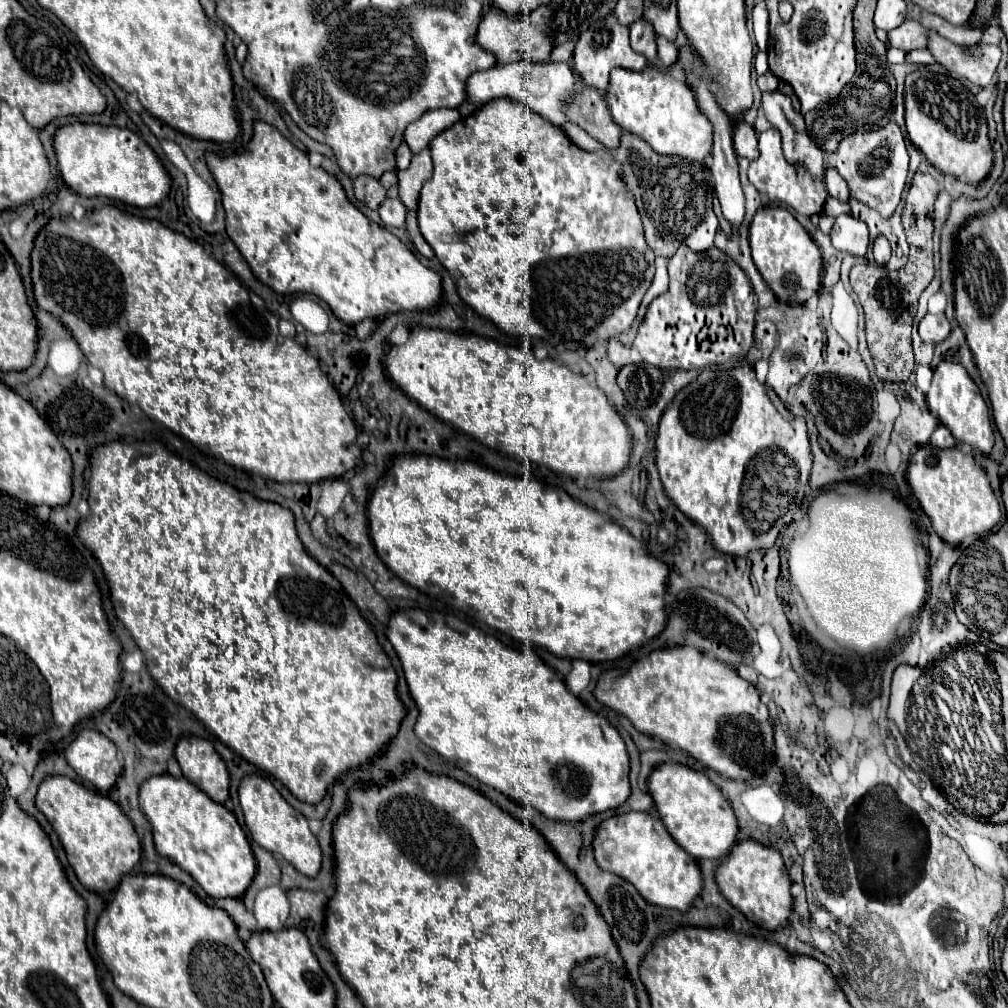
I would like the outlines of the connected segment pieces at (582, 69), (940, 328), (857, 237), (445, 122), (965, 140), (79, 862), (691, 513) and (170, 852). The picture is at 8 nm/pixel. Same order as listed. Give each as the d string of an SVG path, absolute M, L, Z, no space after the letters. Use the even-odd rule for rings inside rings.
M610 12L606 18L600 18L598 22L594 22L594 26L590 26L590 30L582 32L576 42L576 48L574 48L574 70L582 76L584 84L598 88L600 94L606 92L608 76L610 76L612 68L642 70L646 64L648 64L648 60L630 48L628 28L622 26L618 22L618 18L614 18L614 12Z
M942 312L940 314L926 314L920 320L918 330L920 330L922 340L938 344L938 342L942 342L950 334L950 322L946 320L946 316Z
M840 214L836 218L830 238L836 250L852 254L852 256L864 256L870 242L866 222L854 218L852 214Z
M450 108L428 110L418 120L414 120L410 126L406 126L404 140L408 148L416 154L422 148L426 148L434 136L438 136L440 132L444 132L448 126L452 126L458 120L460 120L458 110L450 110Z
M920 68L906 78L906 128L912 144L944 174L966 182L982 182L992 168L992 146L986 138L984 108L952 74Z
M48 776L38 788L36 806L56 830L70 866L88 890L96 894L112 894L122 876L138 866L142 858L138 834L130 818L126 818L114 800L70 780L68 776Z
M742 364L742 366L728 366L728 368L706 368L698 374L696 380L692 380L688 386L684 386L674 396L674 400L670 402L670 406L664 410L664 414L660 418L660 426L658 426L658 434L656 434L656 466L660 472L660 480L664 484L664 492L676 504L676 508L682 514L686 514L690 520L694 520L696 524L706 528L714 540L714 546L720 552L732 554L732 556L746 556L750 550L772 548L778 538L778 532L782 530L782 526L786 526L784 518L786 518L788 510L798 508L802 504L802 500L806 496L806 488L808 488L808 476L812 470L812 452L810 452L810 444L808 444L806 422L802 422L802 418L790 414L790 410L786 410L786 416L780 414L778 408L768 398L766 386L756 380L754 368L748 364Z
M160 774L140 786L140 806L154 828L154 844L160 856L182 866L214 898L242 898L254 880L254 854L236 816L222 804L214 804L186 778Z

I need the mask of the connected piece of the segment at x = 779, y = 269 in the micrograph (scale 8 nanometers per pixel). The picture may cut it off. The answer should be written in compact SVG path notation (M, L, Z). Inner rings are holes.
M780 206L758 208L750 224L750 248L752 258L770 290L784 304L804 304L812 294L820 290L822 278L822 254L816 240L802 228L802 224Z

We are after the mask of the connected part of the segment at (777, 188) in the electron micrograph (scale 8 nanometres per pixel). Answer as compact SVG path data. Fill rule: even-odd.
M770 128L760 134L760 156L748 166L748 180L756 186L756 190L766 196L770 202L782 202L788 208L796 210L804 216L814 216L824 210L824 202L828 198L826 186L822 180L814 178L806 170L798 170L790 162L786 162L782 152L782 138L776 128Z

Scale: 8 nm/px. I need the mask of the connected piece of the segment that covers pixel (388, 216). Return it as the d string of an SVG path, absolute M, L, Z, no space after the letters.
M384 198L382 206L378 208L380 218L384 226L394 226L394 228L404 228L406 222L406 206L402 206L400 198Z

